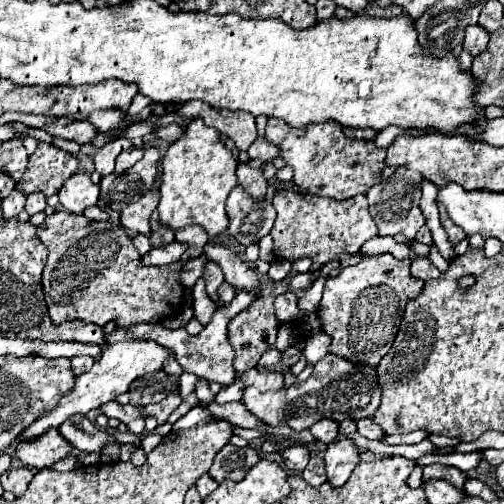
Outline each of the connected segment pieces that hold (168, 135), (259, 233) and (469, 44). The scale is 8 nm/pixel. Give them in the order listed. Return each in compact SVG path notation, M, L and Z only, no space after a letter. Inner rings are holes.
M167 124L167 126L161 126L161 128L157 130L157 136L163 138L163 140L167 140L169 144L177 142L183 134L185 134L185 128L181 128L179 124Z
M237 186L227 198L227 216L229 216L229 234L243 246L259 242L275 222L275 208L261 200L255 202L249 198L241 186Z
M467 26L465 30L465 40L463 40L463 50L467 50L471 56L483 52L487 48L489 34L481 26Z

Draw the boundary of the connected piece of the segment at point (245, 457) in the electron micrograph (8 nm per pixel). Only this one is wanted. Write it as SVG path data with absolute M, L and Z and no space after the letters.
M227 444L215 456L213 466L209 468L209 476L217 484L221 484L225 480L243 480L245 474L259 462L259 458L261 456L251 446L235 448L235 446Z

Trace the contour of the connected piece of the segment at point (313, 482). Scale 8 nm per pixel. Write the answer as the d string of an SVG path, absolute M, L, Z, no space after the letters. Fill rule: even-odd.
M311 458L301 476L303 476L303 480L305 480L309 486L321 486L321 484L327 480L323 460L321 460L321 458Z

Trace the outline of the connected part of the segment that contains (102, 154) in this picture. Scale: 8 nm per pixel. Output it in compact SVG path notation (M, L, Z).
M120 138L105 144L97 154L95 154L95 170L102 176L108 175L114 171L115 161L119 152L132 146L131 140Z

